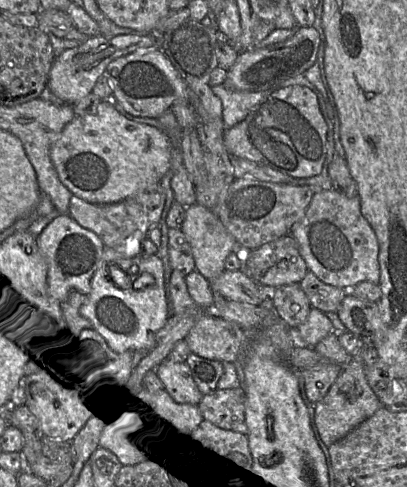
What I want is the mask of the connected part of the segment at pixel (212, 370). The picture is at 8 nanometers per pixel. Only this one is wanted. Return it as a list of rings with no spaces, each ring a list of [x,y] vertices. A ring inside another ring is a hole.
[[[190,353],[184,362],[189,366],[192,377],[203,396],[217,389],[217,383],[224,372],[222,362],[205,359],[194,353]]]

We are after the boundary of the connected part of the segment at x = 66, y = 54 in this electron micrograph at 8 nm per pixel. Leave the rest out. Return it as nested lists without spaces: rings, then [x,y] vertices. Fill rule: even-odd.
[[[131,34],[105,37],[96,35],[89,37],[76,48],[63,51],[57,56],[50,68],[47,86],[63,103],[73,105],[89,95],[97,80],[105,75],[107,66],[117,58],[126,56],[137,50],[159,49],[159,35]]]

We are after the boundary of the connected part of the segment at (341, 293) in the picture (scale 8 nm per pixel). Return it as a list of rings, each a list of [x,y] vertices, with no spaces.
[[[309,270],[299,285],[305,292],[311,308],[317,308],[323,313],[336,313],[347,294],[347,291],[342,288],[322,282]]]

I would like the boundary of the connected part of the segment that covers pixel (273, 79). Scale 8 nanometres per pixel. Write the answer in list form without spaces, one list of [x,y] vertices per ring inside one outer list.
[[[299,26],[284,42],[248,49],[239,53],[234,65],[228,69],[223,85],[237,91],[265,91],[280,81],[303,74],[317,59],[319,32],[313,26]]]

